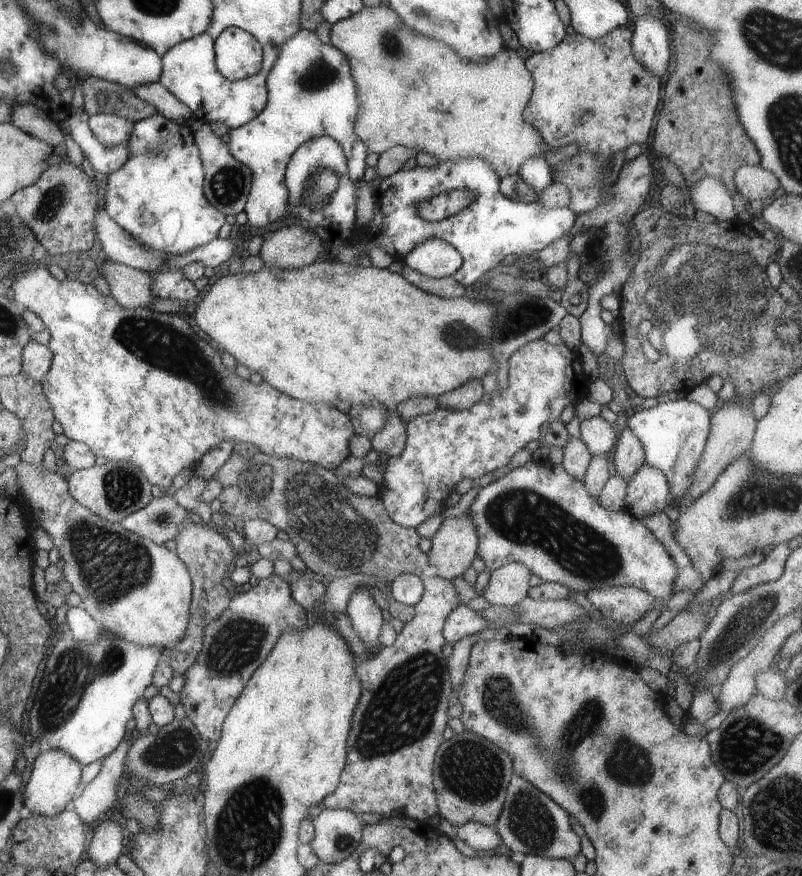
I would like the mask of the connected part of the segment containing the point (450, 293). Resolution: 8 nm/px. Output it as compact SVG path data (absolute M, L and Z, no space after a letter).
M404 258L401 259L403 263L402 276L407 278L407 282L416 285L424 292L439 297L462 297L467 294L467 289L463 284L456 282L453 275L443 279L435 279L419 272L413 271L405 262Z

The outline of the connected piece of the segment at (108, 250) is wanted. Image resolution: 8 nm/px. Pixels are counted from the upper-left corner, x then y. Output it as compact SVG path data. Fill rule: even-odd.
M96 210L93 223L96 238L102 243L103 258L154 273L165 268L164 251L149 251L148 247L141 247L105 210Z

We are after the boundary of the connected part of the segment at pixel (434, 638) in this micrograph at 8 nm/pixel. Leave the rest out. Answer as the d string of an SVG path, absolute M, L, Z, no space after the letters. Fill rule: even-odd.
M423 577L425 591L413 606L415 617L407 621L392 646L382 646L376 654L355 664L355 673L361 681L361 695L354 709L352 726L347 738L347 759L339 776L339 785L334 792L323 798L321 807L346 809L354 814L380 814L390 817L394 810L404 810L407 817L427 822L439 812L437 794L433 783L433 762L436 751L443 743L444 728L450 717L447 714L453 692L448 672L447 658L442 655L445 638L443 626L446 617L460 600L453 581L442 577Z

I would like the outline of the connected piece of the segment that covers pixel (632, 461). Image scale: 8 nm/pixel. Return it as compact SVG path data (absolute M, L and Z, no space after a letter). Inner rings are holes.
M628 427L622 431L615 445L613 462L616 472L623 479L629 481L645 464L644 445Z

